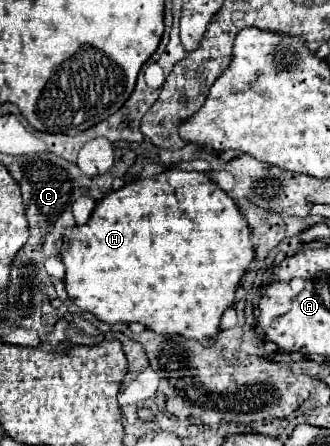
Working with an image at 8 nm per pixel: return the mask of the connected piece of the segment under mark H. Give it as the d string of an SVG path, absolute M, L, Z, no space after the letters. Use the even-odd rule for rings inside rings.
M170 168L164 174L108 192L96 204L90 220L74 226L70 236L64 238L60 258L66 266L64 284L68 298L98 320L108 324L142 322L158 334L182 334L202 342L216 336L222 312L234 304L242 268L252 262L254 248L244 216L224 190L204 172Z

